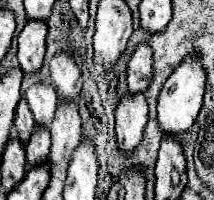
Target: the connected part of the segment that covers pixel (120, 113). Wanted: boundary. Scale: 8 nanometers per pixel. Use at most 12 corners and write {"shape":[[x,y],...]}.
{"shape":[[125,94],[115,108],[117,144],[133,152],[147,124],[143,94]]}

